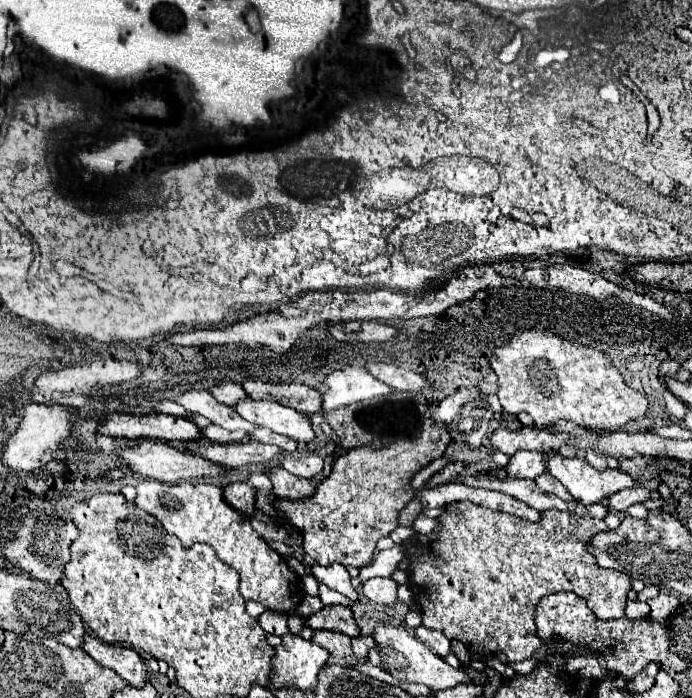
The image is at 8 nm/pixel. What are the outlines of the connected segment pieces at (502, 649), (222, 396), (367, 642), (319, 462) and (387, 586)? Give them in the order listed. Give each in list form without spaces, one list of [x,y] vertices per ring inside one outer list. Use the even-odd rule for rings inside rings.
[[[461,501],[451,507],[443,507],[437,523],[439,527],[429,535],[413,535],[413,539],[403,545],[409,559],[409,589],[421,611],[423,625],[427,629],[443,631],[449,639],[463,641],[473,655],[495,657],[503,653],[509,663],[531,659],[541,647],[549,645],[537,635],[535,607],[541,597],[557,591],[573,591],[585,599],[597,619],[625,617],[631,577],[619,571],[599,569],[587,549],[593,535],[609,529],[603,519],[545,511],[541,521],[531,523],[509,513],[497,513],[475,503]]]
[[[235,383],[215,385],[215,387],[211,389],[211,393],[215,395],[215,399],[217,399],[217,401],[227,403],[227,405],[233,405],[233,403],[239,403],[241,399],[247,399],[245,389],[243,389],[241,385],[235,385]]]
[[[355,637],[353,639],[353,655],[355,657],[365,657],[367,651],[375,645],[373,637]]]
[[[309,453],[309,455],[285,455],[281,459],[283,469],[287,469],[293,475],[299,477],[315,477],[323,471],[323,459],[317,453]]]
[[[373,577],[367,579],[363,585],[363,593],[369,601],[381,605],[395,605],[397,601],[397,583],[389,577]]]

